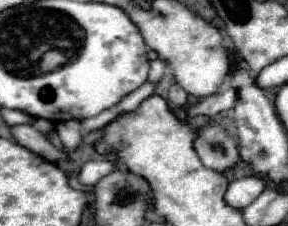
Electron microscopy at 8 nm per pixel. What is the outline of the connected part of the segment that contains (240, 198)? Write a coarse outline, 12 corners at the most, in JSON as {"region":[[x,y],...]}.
{"region":[[244,176],[228,186],[226,202],[244,210],[266,188],[262,176]]}

